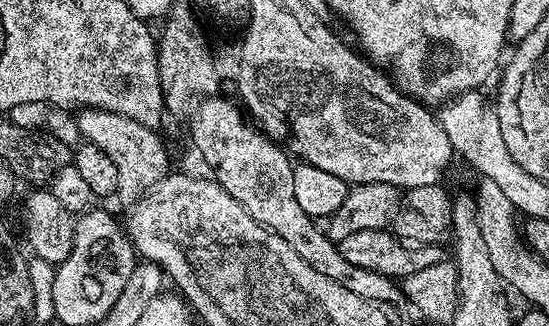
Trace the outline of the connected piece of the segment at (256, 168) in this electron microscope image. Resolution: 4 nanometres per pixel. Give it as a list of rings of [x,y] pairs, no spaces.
[[[225,96],[222,102],[207,102],[207,106],[195,114],[195,135],[189,138],[189,142],[211,169],[210,177],[225,188],[225,192],[229,192],[229,196],[233,196],[233,200],[237,200],[237,204],[241,204],[241,208],[253,216],[253,220],[281,236],[281,240],[285,240],[285,244],[289,244],[289,248],[293,248],[293,252],[297,252],[297,256],[301,256],[309,268],[321,272],[321,276],[337,280],[337,284],[349,288],[349,292],[361,296],[366,302],[402,303],[403,291],[396,279],[357,268],[357,264],[349,264],[349,260],[341,256],[338,245],[320,227],[319,230],[315,227],[318,225],[309,215],[301,212],[301,204],[297,204],[293,196],[293,162],[288,151],[256,129],[245,117],[244,111],[232,102],[230,97]]]

